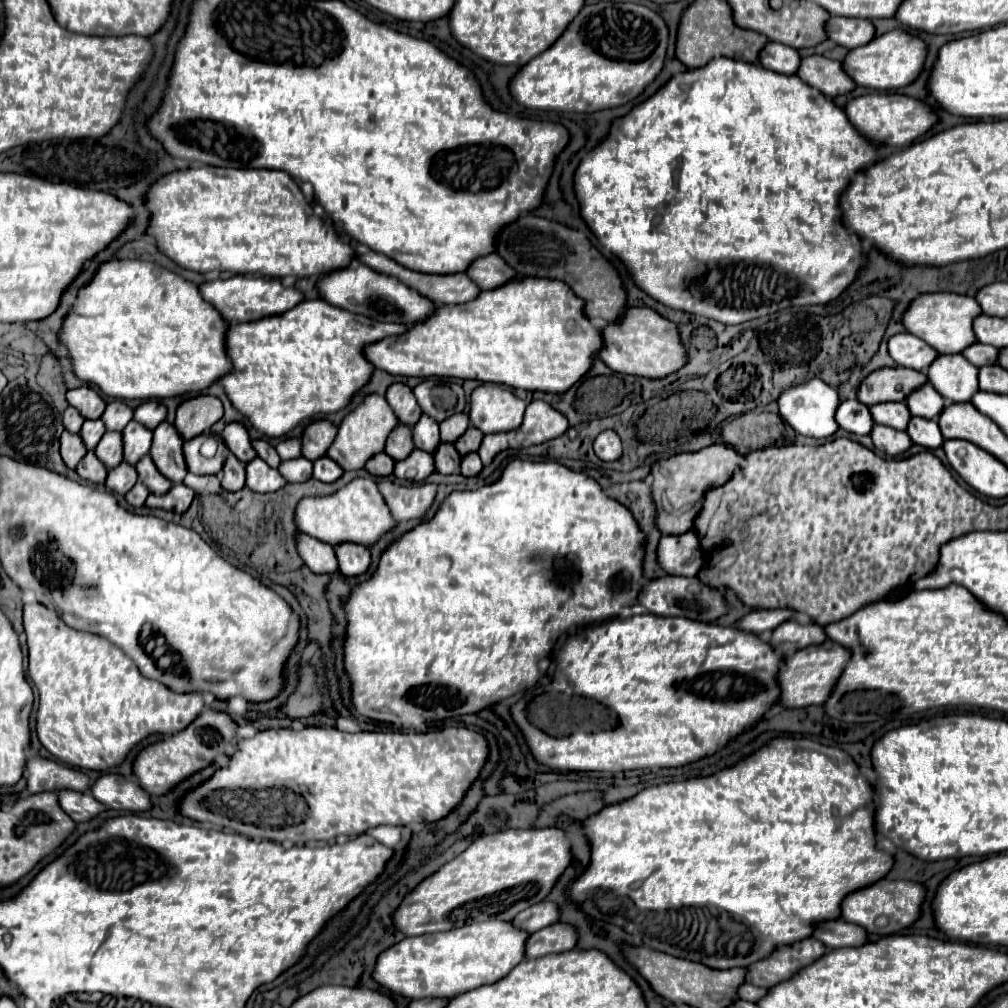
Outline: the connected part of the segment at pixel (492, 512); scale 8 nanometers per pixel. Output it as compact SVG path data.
M514 460L504 470L502 478L492 486L482 486L466 492L452 492L440 506L440 510L428 522L416 526L412 532L394 542L380 560L376 574L368 582L362 582L352 588L350 598L346 600L348 612L348 638L346 638L346 672L350 674L354 688L354 706L356 712L372 720L390 722L390 724L416 724L416 722L434 722L446 720L462 714L476 714L504 698L510 698L518 692L534 688L542 672L538 668L540 660L552 656L556 640L562 640L568 630L578 630L594 622L610 620L620 616L626 606L634 606L644 578L644 554L646 554L646 534L640 530L632 512L622 506L618 500L606 496L602 486L582 474L574 472L558 462L528 462Z

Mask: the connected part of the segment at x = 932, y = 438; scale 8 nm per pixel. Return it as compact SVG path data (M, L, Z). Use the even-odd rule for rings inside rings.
M914 416L910 420L906 432L914 440L914 444L920 444L920 446L930 448L930 450L936 450L944 444L944 436L942 436L936 420L922 420L922 418Z

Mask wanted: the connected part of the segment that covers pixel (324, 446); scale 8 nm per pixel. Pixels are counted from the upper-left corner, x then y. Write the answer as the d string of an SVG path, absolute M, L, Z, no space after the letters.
M328 420L312 422L310 426L306 426L302 436L302 456L306 456L312 462L326 456L336 434L338 428L334 428L334 424L330 424Z

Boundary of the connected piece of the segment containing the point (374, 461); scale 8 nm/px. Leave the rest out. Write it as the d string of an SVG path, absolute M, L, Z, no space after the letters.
M380 452L368 460L366 470L374 476L392 476L394 474L394 460L390 456L386 456L384 452Z

